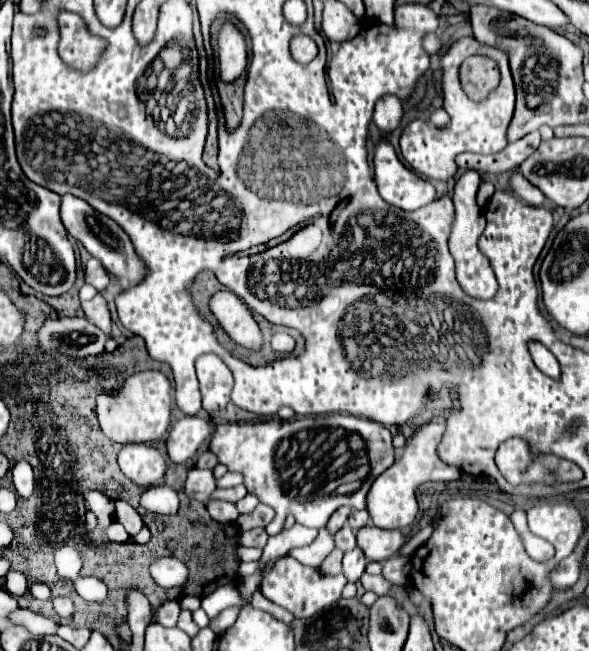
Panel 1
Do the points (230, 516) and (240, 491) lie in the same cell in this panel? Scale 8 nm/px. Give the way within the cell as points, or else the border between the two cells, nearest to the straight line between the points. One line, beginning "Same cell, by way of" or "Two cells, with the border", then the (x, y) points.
Two cells, with the border (211, 499), (219, 499), (230, 503), (236, 503)

